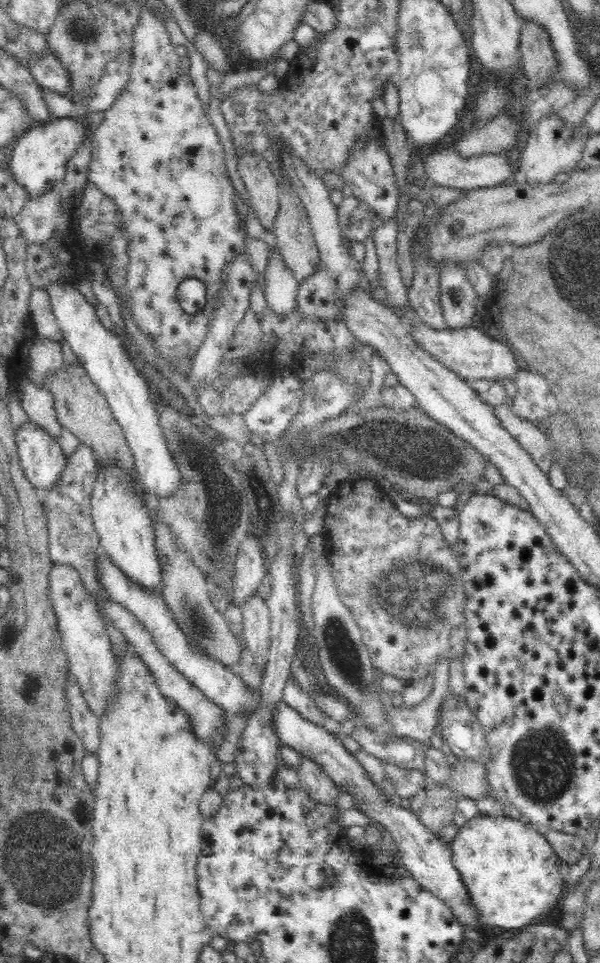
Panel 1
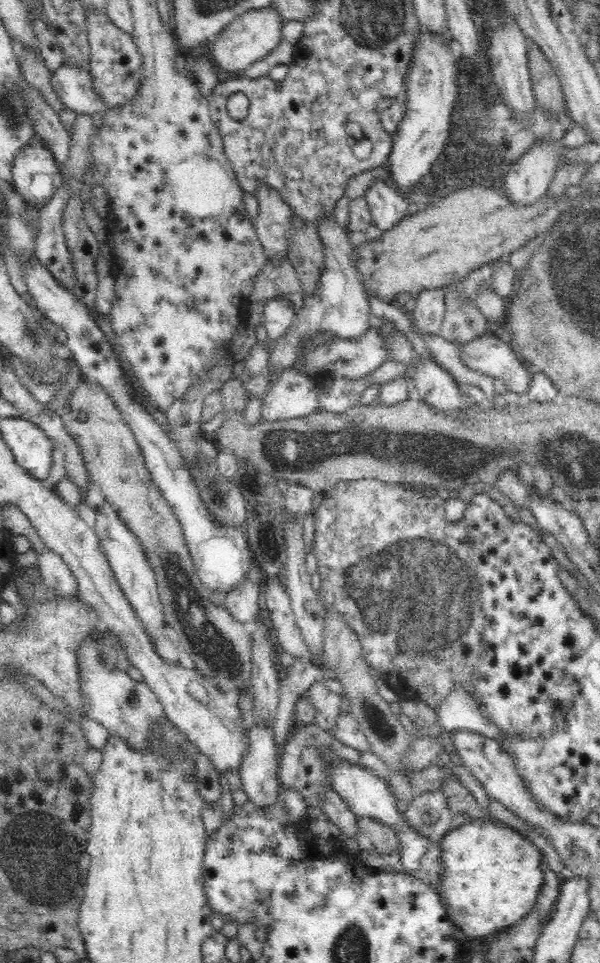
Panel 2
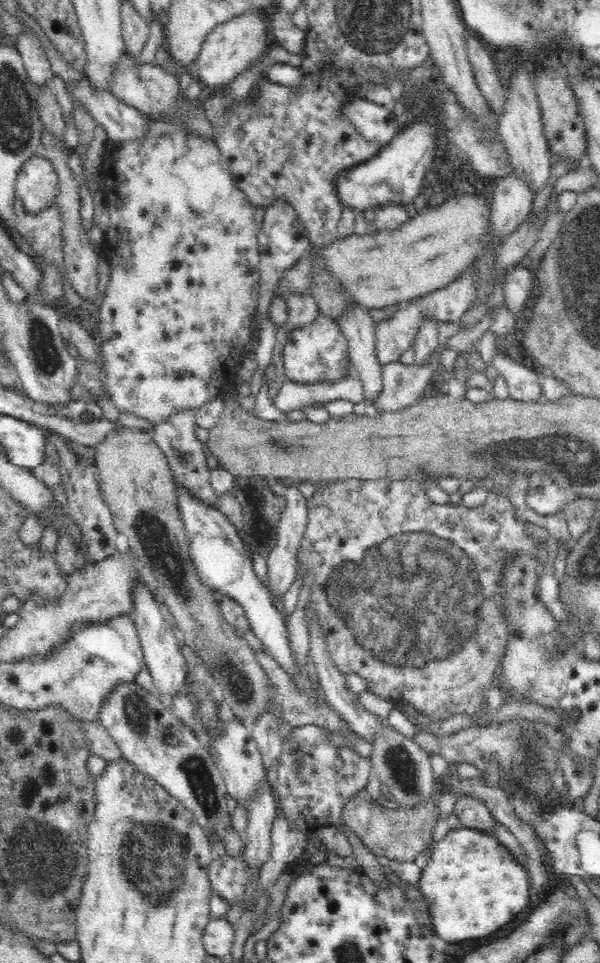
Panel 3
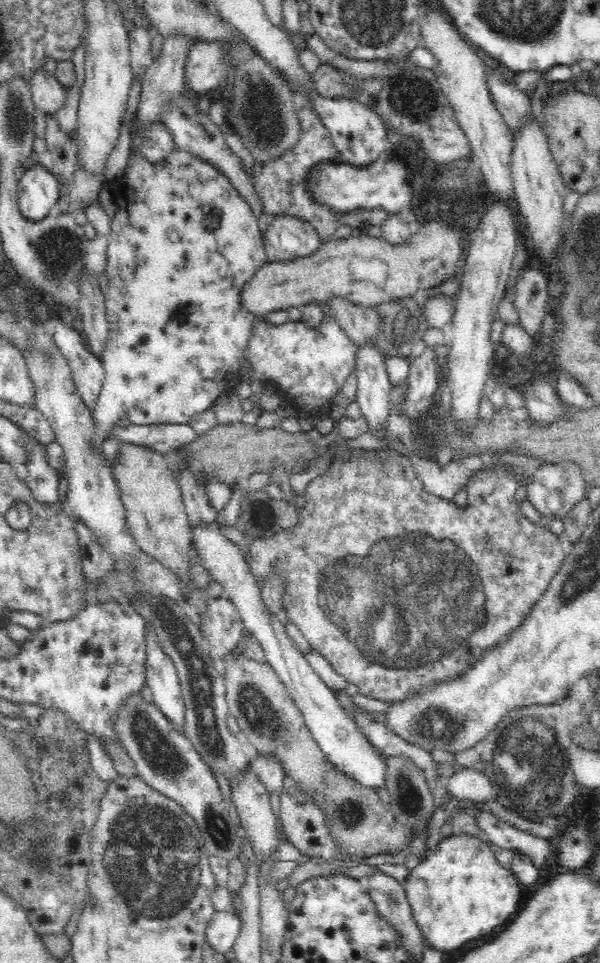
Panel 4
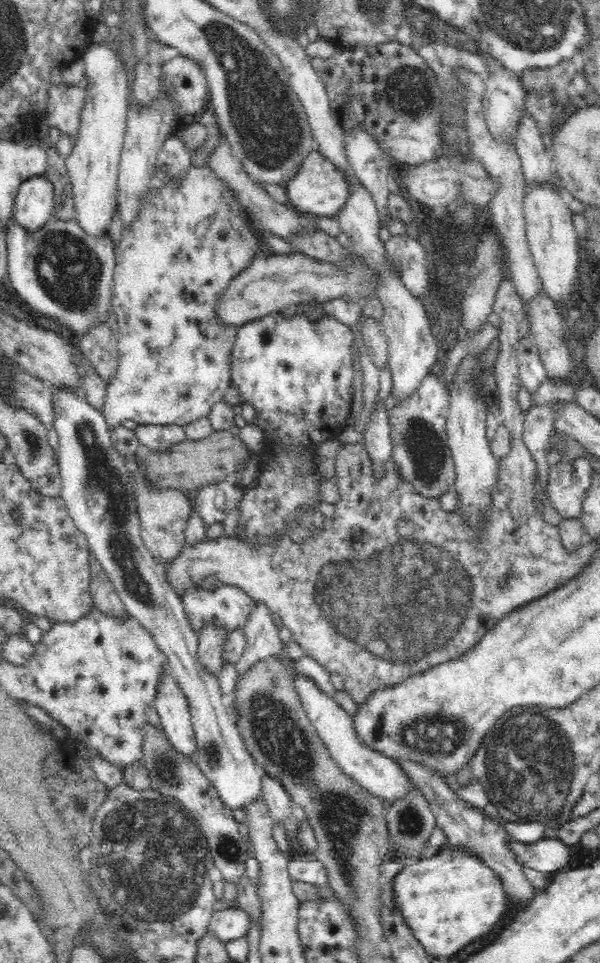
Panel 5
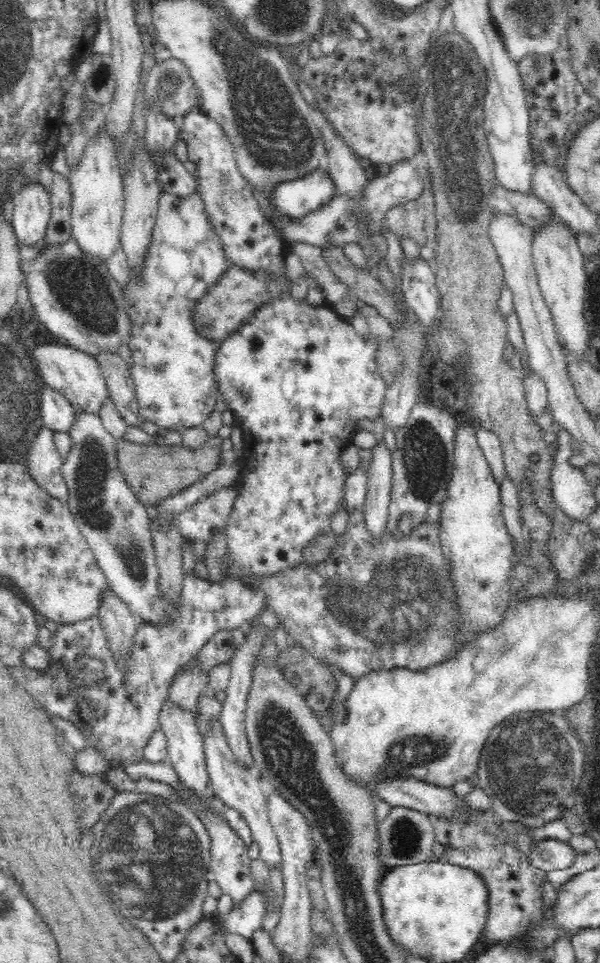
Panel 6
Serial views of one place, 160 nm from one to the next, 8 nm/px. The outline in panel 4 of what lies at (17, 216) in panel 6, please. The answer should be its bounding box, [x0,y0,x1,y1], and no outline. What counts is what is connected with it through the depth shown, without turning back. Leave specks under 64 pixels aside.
[17,161,60,221]

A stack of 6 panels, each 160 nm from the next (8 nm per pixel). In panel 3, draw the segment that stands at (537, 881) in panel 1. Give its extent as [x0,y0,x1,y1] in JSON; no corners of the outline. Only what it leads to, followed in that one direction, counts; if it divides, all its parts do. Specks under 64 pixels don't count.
[419,828,531,943]

